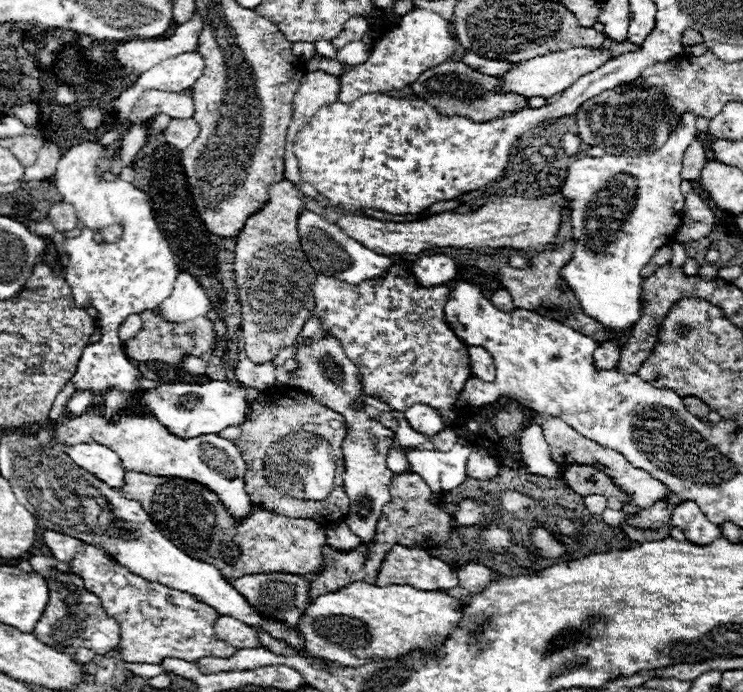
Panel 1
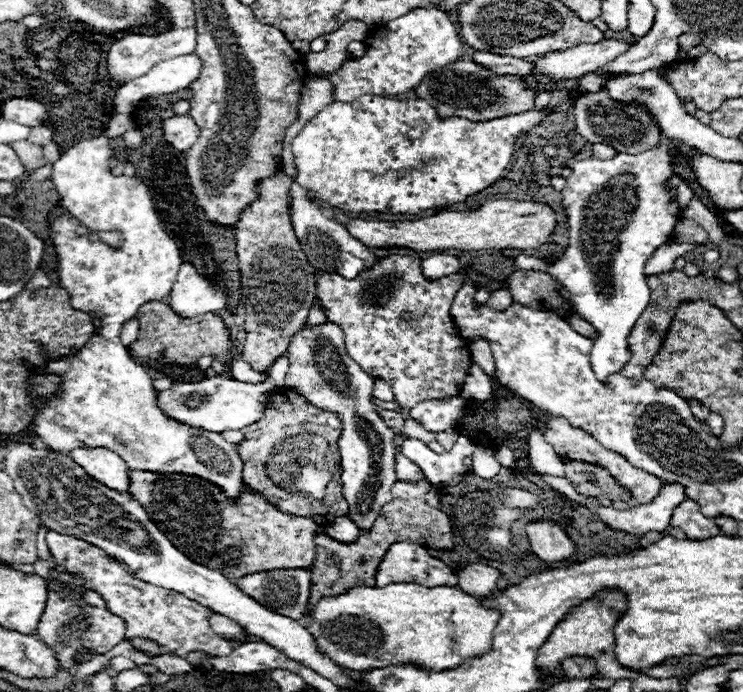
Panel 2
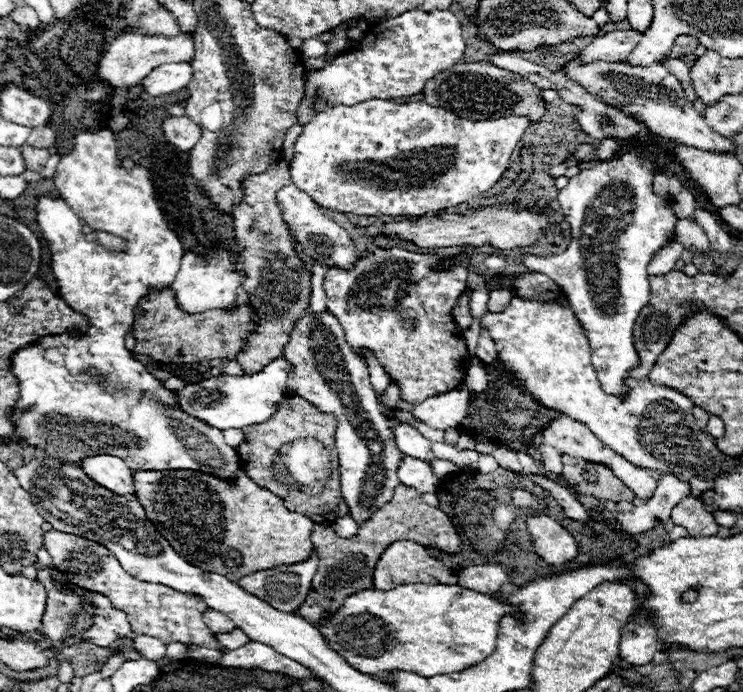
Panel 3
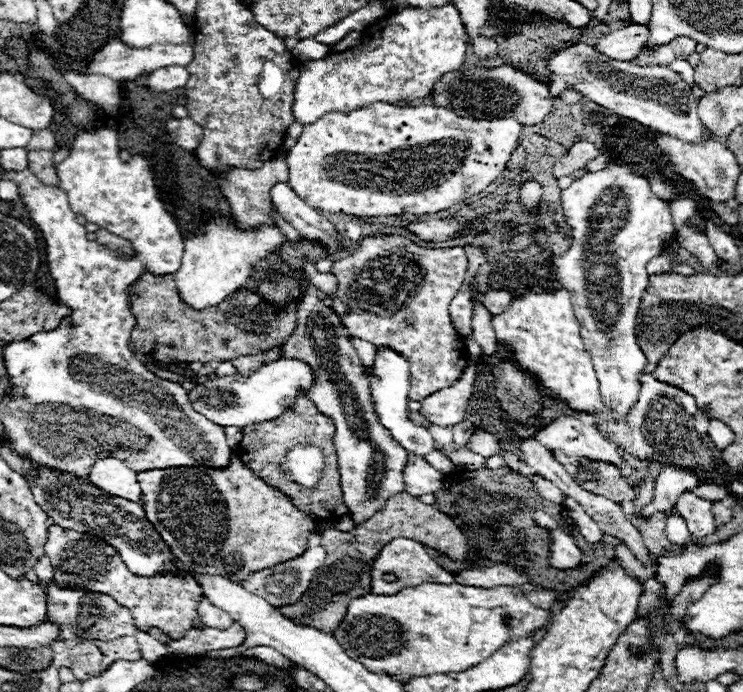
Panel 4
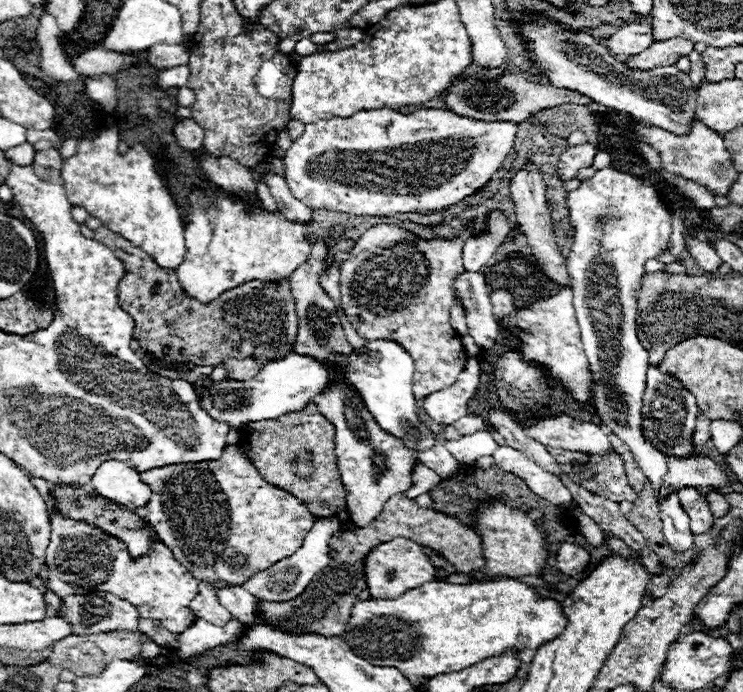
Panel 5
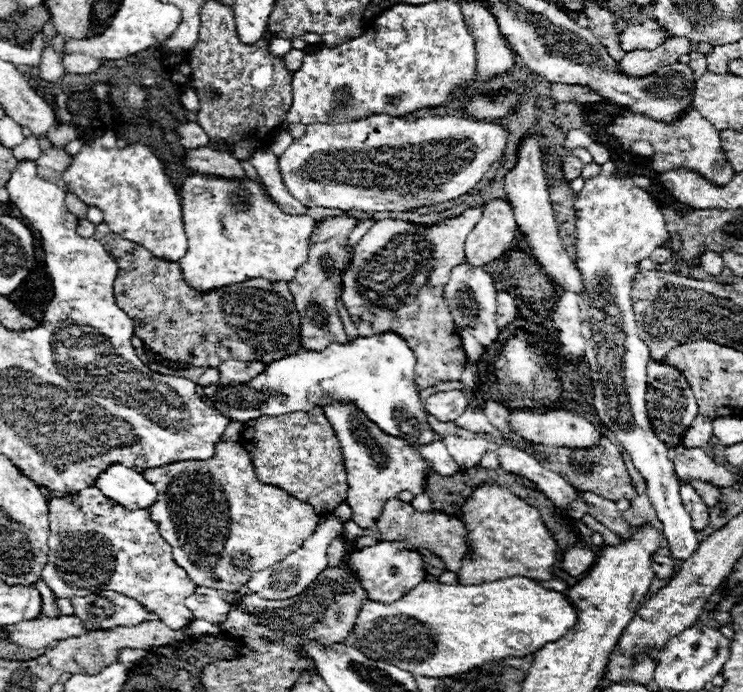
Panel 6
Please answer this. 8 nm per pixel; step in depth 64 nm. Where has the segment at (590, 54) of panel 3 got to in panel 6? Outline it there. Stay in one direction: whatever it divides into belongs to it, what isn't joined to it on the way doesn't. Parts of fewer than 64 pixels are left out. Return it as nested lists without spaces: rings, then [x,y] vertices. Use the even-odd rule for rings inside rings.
[[[648,20],[646,24],[630,26],[620,32],[620,46],[626,52],[656,48],[656,46],[664,44],[664,40],[668,40],[668,34],[656,20]]]

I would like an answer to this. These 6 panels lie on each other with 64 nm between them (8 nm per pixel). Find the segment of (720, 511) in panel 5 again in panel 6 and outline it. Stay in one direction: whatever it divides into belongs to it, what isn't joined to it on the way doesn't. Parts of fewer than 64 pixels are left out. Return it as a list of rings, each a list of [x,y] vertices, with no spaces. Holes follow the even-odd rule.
[[[690,480],[688,484],[692,484],[692,488],[696,488],[696,492],[700,494],[700,498],[704,500],[704,504],[708,508],[714,508],[718,506],[720,502],[720,490],[708,482],[702,482],[702,480]]]

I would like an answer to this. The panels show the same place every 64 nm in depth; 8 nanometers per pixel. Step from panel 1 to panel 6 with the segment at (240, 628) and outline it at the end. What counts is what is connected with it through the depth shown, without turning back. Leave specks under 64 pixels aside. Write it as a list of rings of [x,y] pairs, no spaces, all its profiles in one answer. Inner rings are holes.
[[[198,586],[192,596],[186,598],[186,606],[192,610],[194,618],[208,620],[208,622],[224,622],[228,614],[228,604],[222,598],[222,594],[214,588]]]

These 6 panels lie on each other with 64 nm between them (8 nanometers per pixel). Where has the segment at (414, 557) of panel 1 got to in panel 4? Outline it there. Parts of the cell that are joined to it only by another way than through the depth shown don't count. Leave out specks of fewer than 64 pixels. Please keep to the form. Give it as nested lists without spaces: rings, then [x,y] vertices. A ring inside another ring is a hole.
[[[394,538],[392,542],[388,542],[378,556],[372,562],[372,570],[370,570],[370,592],[372,594],[382,594],[382,596],[392,596],[402,592],[404,588],[410,586],[418,586],[424,582],[440,582],[440,584],[450,584],[454,582],[454,576],[450,572],[446,572],[444,568],[440,568],[428,554],[426,554],[426,546],[410,540],[410,538]]]

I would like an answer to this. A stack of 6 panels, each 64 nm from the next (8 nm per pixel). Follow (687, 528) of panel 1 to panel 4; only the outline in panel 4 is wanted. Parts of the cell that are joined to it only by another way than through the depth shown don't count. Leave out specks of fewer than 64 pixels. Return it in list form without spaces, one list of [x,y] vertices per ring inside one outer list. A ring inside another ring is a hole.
[[[694,492],[680,494],[676,500],[676,510],[680,512],[680,516],[684,516],[694,538],[712,534],[716,530],[712,502],[698,498]]]

